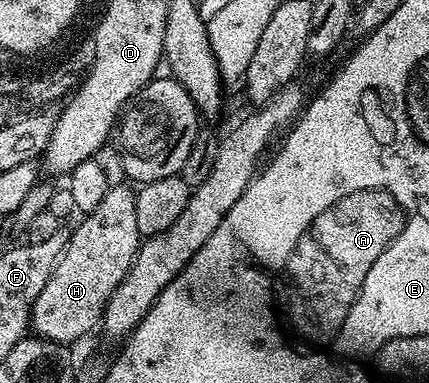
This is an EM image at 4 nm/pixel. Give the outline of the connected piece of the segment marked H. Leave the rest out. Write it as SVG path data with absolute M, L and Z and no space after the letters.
M124 185L109 187L102 203L81 220L84 222L76 230L71 230L64 254L50 279L46 279L42 295L34 299L30 329L35 336L46 341L73 343L101 324L106 303L132 269L132 260L142 240L134 211L136 189Z

